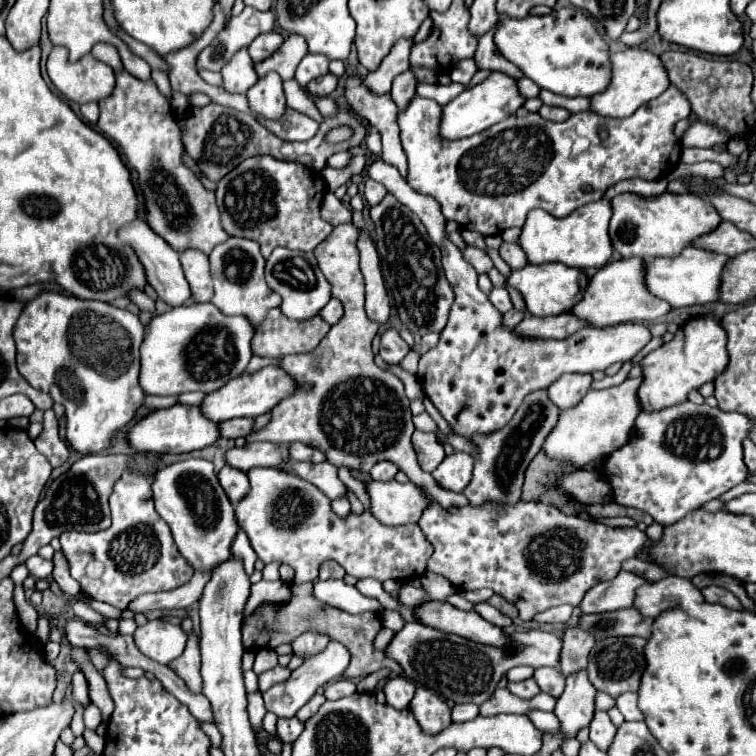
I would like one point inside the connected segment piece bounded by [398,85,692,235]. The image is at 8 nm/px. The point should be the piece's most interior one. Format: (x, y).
(528, 162)

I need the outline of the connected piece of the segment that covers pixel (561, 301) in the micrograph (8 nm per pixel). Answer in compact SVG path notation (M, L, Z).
M544 263L544 265L526 265L518 271L512 271L508 285L518 289L526 301L526 309L536 317L548 317L548 315L560 315L570 313L574 305L582 299L588 277L582 273L582 287L580 287L580 271L574 267L566 267L562 263Z

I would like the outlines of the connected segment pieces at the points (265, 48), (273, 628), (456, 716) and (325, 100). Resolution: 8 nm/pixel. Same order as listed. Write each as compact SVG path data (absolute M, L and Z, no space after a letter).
M278 31L262 33L248 45L248 53L252 61L262 61L266 59L266 55L272 55L280 47L280 43L284 43L284 37Z
M290 583L288 585L292 591L290 601L286 603L270 603L258 607L254 613L248 615L244 627L242 627L242 641L244 649L260 649L260 647L270 647L276 649L282 643L292 643L296 637L302 633L322 633L328 635L332 641L340 641L348 651L350 651L350 665L342 673L342 679L362 679L382 667L390 667L396 673L402 673L402 667L386 655L386 651L378 651L374 647L374 637L382 629L382 621L378 613L360 613L360 615L350 615L346 611L340 611L336 607L330 607L316 597L312 597L312 583Z
M466 703L466 705L454 705L452 709L452 721L458 721L458 723L464 723L464 721L472 721L478 717L478 705L474 703Z
M315 97L314 103L323 117L333 117L337 113L337 105L330 97Z

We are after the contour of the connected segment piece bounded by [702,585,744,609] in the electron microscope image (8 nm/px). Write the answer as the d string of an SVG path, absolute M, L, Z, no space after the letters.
M710 585L710 587L702 589L702 595L704 595L704 599L710 601L710 603L722 603L724 607L730 607L730 609L744 609L744 607L740 605L740 601L738 601L730 591L726 591L724 587Z

